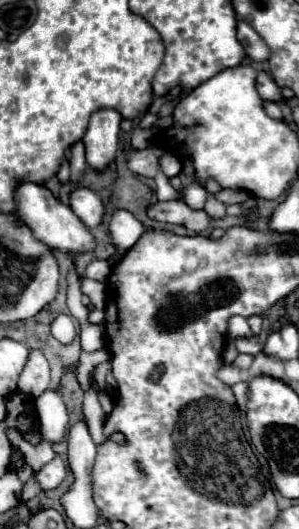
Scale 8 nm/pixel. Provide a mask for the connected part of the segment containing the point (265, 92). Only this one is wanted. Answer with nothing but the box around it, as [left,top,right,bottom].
[257,71,283,103]

